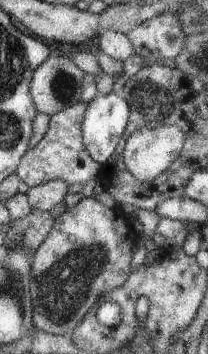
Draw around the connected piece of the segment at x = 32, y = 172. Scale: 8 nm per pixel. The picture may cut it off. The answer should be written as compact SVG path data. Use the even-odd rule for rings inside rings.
M76 102L60 113L50 115L48 131L36 146L22 156L16 176L28 187L36 187L46 182L60 180L68 185L80 183L86 185L92 178L97 179L102 165L96 163L82 144L82 130L80 122L84 120L84 112L88 102Z

